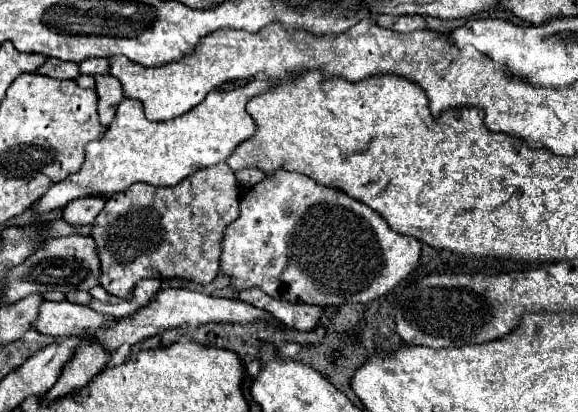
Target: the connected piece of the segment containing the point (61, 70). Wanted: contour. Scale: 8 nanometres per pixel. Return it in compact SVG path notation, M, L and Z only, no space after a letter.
M54 57L46 59L46 63L40 69L36 69L36 73L42 73L42 75L54 77L54 79L74 79L80 75L76 63L64 63Z

